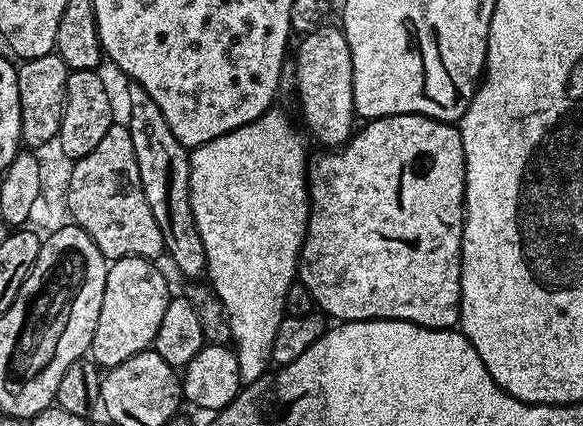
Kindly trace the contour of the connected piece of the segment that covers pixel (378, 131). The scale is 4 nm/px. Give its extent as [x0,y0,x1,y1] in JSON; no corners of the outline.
[297,114,466,330]

